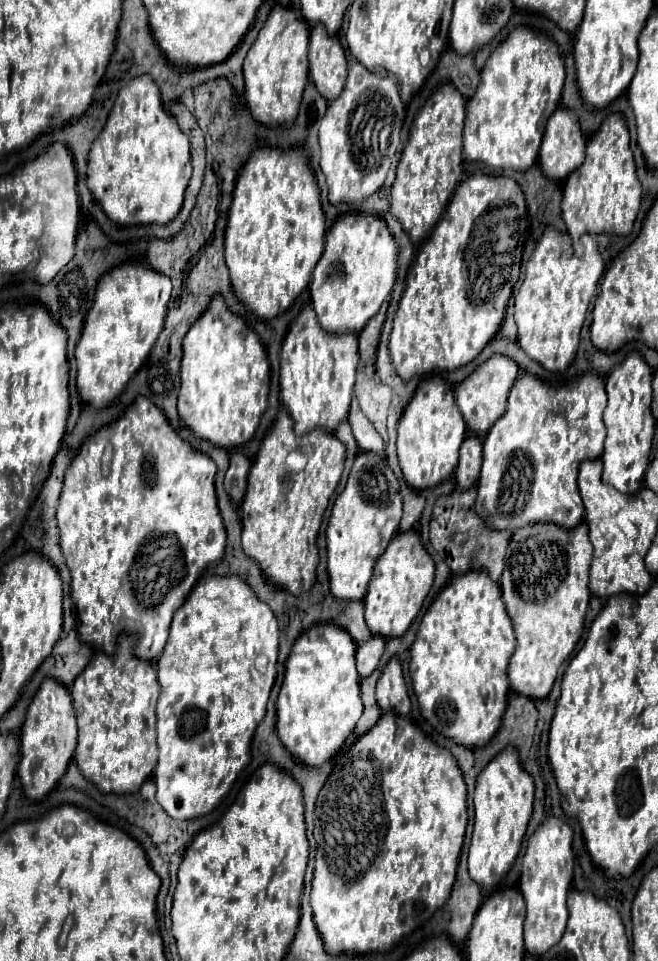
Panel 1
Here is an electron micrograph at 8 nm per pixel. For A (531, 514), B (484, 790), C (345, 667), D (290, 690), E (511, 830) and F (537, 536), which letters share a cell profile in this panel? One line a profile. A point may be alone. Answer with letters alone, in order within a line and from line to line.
A
B E
C D
F

